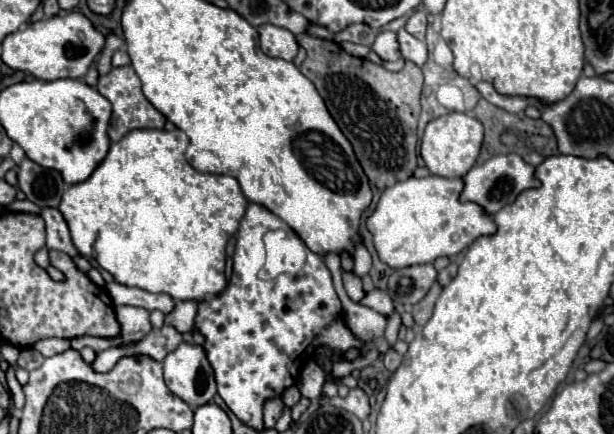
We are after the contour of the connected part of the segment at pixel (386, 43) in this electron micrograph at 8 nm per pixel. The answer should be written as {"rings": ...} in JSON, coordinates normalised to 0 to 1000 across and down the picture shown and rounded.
{"rings":[[[621,71],[607,99],[607,118],[627,136],[627,141],[647,141],[653,131],[650,118],[650,94],[647,94],[647,76],[640,71]]]}

